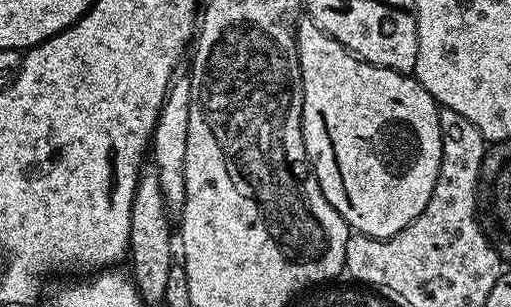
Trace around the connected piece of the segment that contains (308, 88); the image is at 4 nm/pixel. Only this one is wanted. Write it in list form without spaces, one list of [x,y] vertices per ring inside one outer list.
[[[309,19],[300,20],[295,41],[299,44],[303,84],[303,142],[325,199],[354,232],[370,237],[397,235],[397,231],[409,227],[425,211],[429,195],[437,187],[443,146],[440,106],[414,76],[371,65],[356,57]]]

